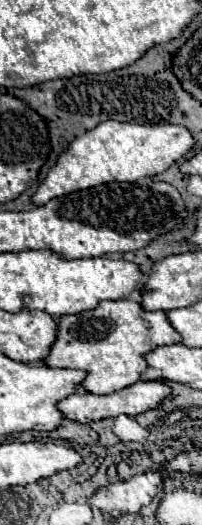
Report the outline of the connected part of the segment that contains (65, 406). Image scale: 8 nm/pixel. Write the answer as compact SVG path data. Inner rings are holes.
M138 381L126 389L120 389L116 393L110 393L110 395L92 395L92 393L86 393L86 391L76 391L72 395L68 395L66 399L58 401L58 411L62 411L62 415L70 421L76 421L76 423L92 423L92 421L100 421L100 419L106 419L106 417L118 417L118 415L136 415L136 413L142 413L146 409L152 409L156 407L164 397L170 395L170 387L160 383L160 381Z

